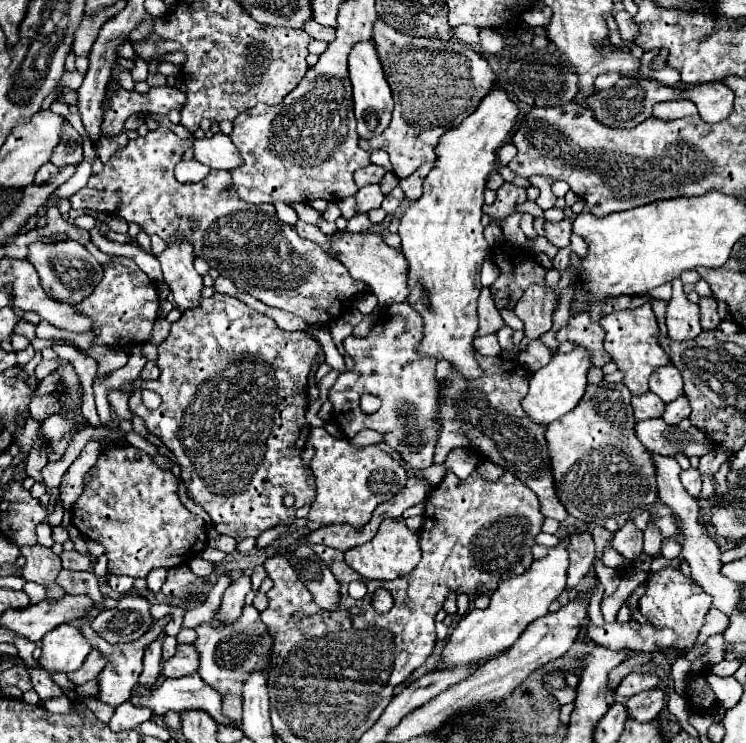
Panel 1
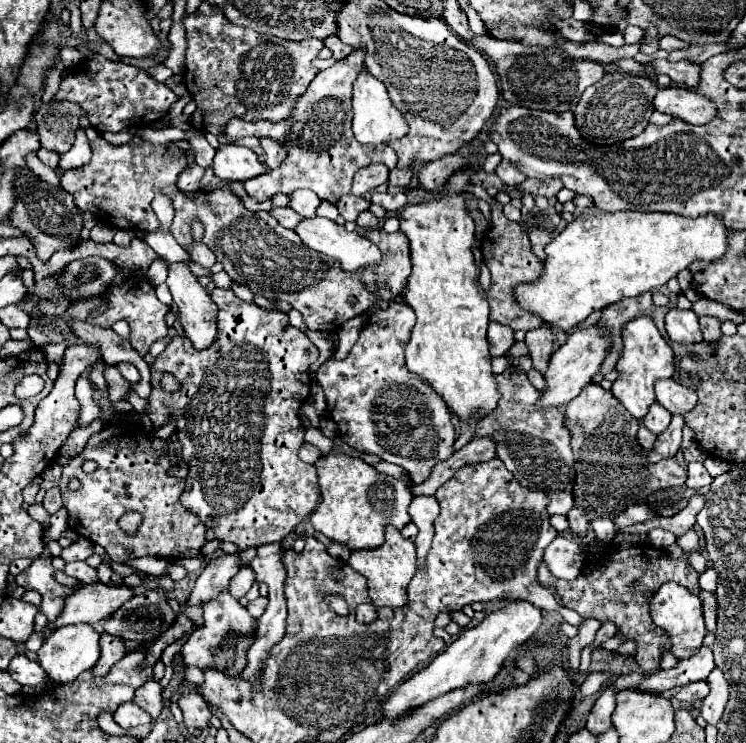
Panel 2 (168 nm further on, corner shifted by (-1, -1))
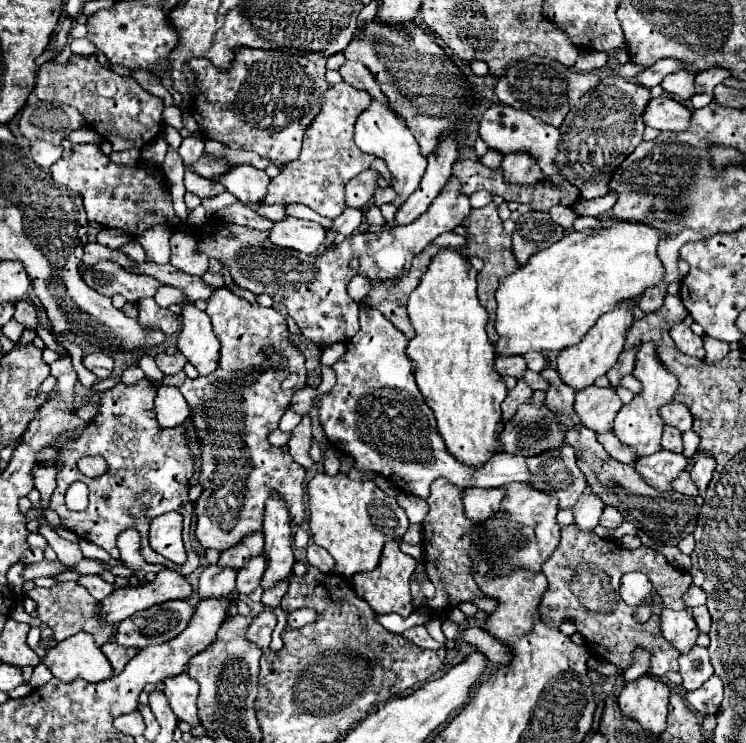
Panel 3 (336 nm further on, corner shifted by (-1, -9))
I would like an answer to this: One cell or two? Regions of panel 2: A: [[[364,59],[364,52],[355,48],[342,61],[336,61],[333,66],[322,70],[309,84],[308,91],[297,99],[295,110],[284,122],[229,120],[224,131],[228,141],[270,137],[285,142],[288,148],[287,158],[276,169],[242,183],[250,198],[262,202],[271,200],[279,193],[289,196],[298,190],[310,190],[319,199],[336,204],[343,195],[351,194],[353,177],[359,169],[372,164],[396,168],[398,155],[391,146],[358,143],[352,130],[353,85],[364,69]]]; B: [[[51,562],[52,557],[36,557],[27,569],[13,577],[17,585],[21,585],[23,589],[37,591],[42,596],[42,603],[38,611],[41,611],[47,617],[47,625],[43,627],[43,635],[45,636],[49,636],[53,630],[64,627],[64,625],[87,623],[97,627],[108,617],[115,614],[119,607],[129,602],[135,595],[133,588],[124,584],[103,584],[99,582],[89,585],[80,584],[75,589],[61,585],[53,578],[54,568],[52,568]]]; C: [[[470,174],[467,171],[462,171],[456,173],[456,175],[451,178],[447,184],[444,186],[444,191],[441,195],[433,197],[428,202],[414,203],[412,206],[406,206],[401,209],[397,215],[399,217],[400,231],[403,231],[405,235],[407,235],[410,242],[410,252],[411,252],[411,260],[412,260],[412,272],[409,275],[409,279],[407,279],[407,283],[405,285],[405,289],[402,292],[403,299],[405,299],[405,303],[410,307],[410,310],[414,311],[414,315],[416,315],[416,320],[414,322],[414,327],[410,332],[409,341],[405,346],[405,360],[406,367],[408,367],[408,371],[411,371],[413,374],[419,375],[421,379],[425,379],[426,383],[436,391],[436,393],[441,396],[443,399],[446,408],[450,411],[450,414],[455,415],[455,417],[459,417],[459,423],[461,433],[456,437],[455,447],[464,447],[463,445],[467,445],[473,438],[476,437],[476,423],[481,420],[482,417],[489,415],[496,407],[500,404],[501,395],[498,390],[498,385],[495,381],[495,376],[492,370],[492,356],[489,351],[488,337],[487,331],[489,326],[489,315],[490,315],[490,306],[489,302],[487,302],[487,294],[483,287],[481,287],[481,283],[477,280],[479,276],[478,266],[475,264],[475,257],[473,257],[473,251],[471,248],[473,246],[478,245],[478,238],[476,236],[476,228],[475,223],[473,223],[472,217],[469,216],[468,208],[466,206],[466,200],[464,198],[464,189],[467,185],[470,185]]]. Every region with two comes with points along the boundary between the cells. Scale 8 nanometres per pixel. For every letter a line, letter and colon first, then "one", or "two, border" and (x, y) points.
A: one
B: two, border (75, 589), (64, 601), (64, 607), (55, 619), (54, 625), (56, 627)
C: one

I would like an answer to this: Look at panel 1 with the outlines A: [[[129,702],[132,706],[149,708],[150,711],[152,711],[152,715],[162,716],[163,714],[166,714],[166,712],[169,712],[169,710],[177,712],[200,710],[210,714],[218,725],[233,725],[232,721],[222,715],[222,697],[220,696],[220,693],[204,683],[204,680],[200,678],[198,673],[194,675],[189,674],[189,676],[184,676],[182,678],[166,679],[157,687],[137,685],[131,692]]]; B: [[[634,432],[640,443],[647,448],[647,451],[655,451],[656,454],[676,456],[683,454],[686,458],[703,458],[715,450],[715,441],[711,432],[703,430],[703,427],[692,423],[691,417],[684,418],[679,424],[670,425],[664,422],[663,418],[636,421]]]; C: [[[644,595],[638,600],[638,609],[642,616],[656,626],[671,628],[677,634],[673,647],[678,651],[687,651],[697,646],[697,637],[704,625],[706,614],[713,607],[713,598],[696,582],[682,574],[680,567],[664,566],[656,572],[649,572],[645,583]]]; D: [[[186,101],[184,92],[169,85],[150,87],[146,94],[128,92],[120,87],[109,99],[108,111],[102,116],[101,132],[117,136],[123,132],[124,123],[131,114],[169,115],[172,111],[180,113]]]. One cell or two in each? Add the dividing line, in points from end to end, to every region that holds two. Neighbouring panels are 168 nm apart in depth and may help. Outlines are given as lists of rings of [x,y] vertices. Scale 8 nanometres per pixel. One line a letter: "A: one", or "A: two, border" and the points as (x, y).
A: one
B: one
C: one
D: one

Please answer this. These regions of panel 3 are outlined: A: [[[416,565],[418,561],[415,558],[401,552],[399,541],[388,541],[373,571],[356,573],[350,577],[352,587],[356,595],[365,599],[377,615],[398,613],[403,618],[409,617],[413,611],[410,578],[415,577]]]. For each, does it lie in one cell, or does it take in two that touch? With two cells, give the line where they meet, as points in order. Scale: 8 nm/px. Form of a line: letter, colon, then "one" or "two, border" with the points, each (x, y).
A: one

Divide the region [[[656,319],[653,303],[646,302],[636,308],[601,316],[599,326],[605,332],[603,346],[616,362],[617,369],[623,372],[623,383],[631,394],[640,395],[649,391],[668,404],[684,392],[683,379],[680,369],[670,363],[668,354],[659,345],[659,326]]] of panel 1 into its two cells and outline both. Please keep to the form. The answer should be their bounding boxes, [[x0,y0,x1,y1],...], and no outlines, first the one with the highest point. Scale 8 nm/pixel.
[[599,302,670,395],[649,363,684,404]]

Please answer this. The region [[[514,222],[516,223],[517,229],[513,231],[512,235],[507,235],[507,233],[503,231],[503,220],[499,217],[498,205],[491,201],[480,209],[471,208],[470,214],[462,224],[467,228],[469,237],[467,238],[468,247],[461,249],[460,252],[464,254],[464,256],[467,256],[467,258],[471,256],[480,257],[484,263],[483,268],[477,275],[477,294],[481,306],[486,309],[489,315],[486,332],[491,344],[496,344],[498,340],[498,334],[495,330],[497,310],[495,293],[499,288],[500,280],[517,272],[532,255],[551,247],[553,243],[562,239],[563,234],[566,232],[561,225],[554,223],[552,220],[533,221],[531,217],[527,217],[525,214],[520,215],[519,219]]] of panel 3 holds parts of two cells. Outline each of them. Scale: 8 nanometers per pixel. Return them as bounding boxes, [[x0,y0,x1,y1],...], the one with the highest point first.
[[460,201,521,344],[512,215,566,266]]

